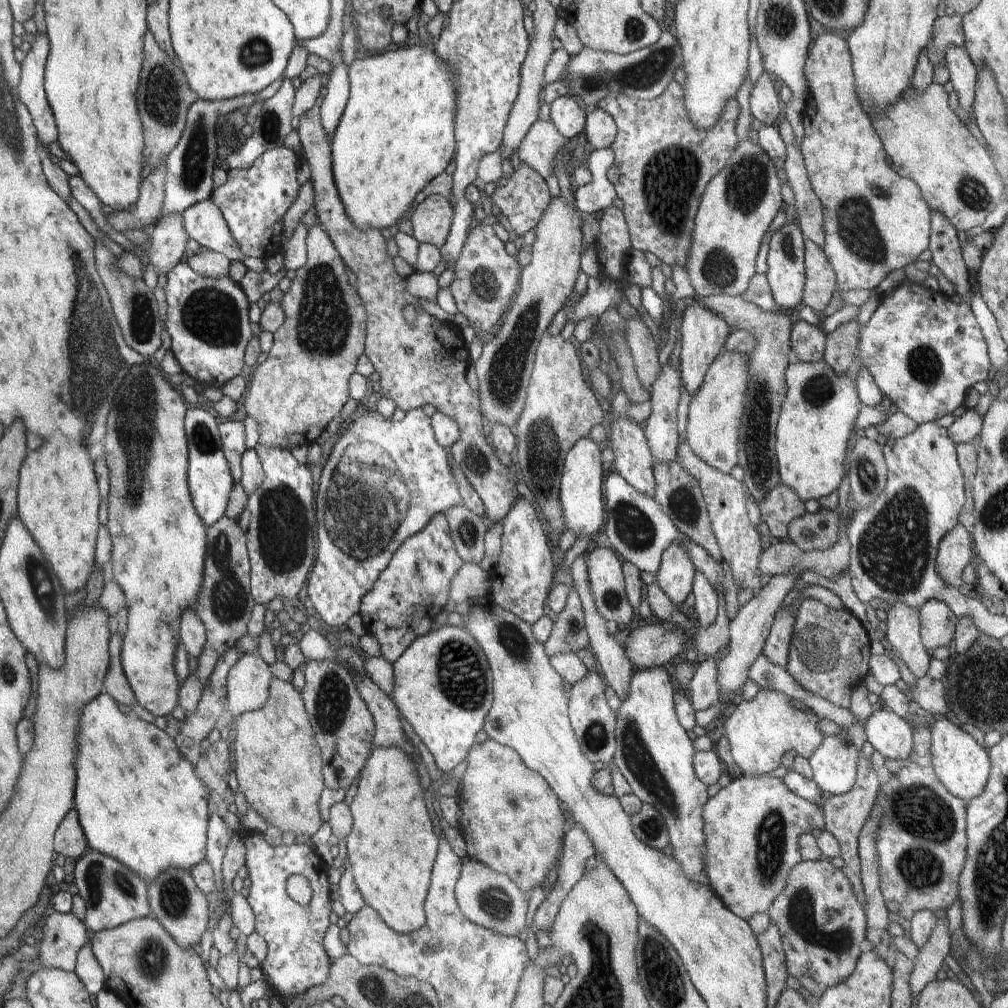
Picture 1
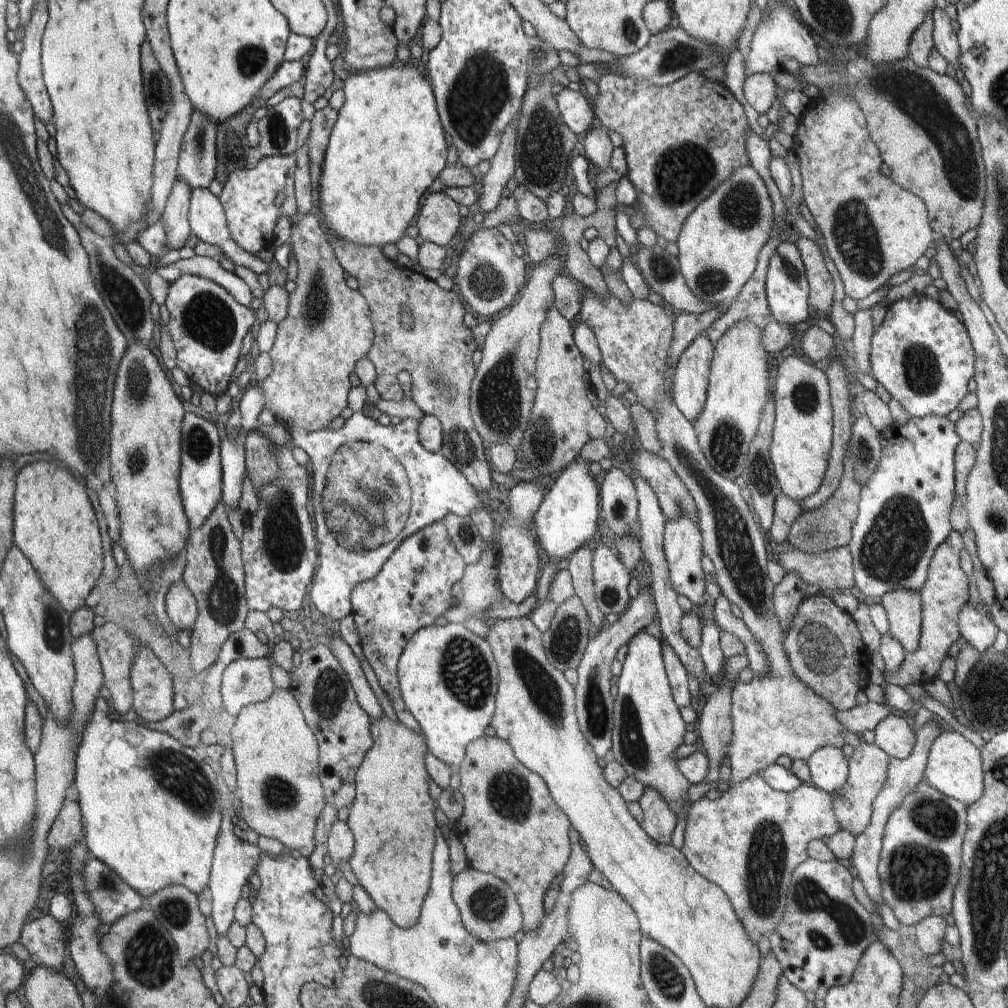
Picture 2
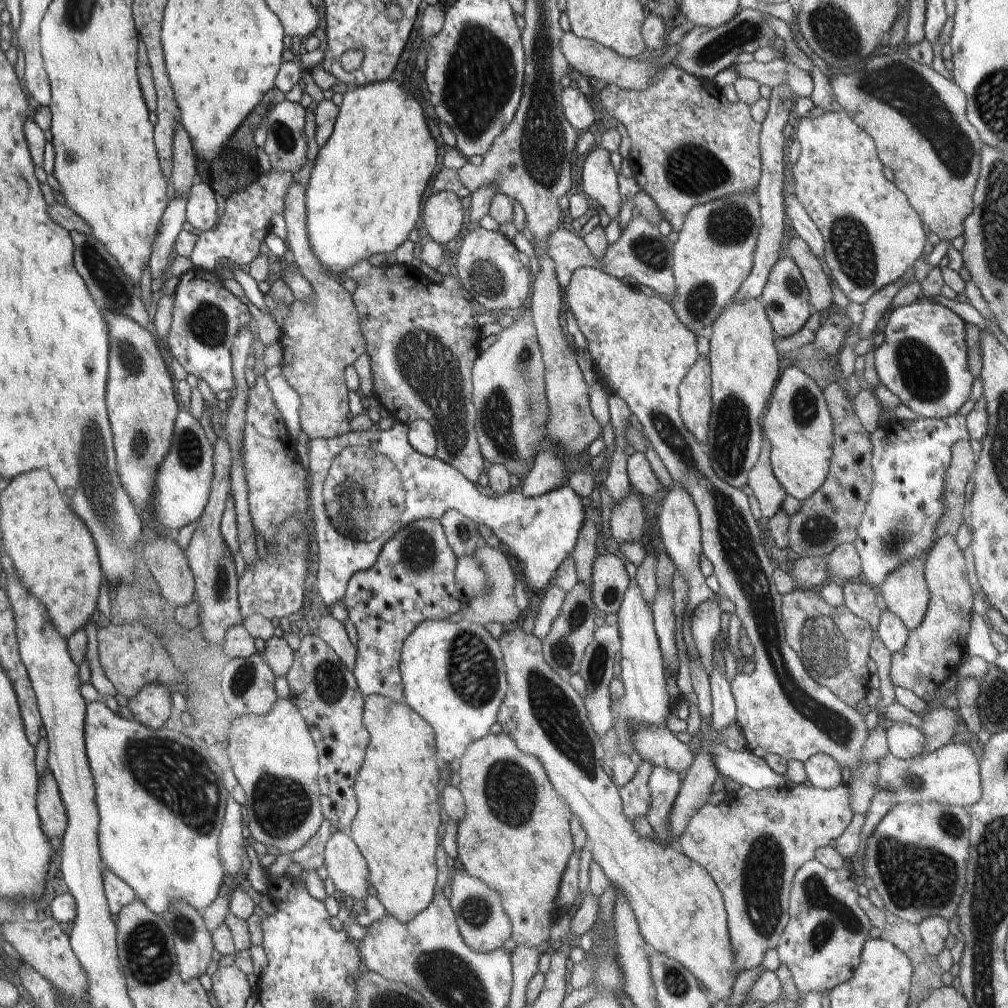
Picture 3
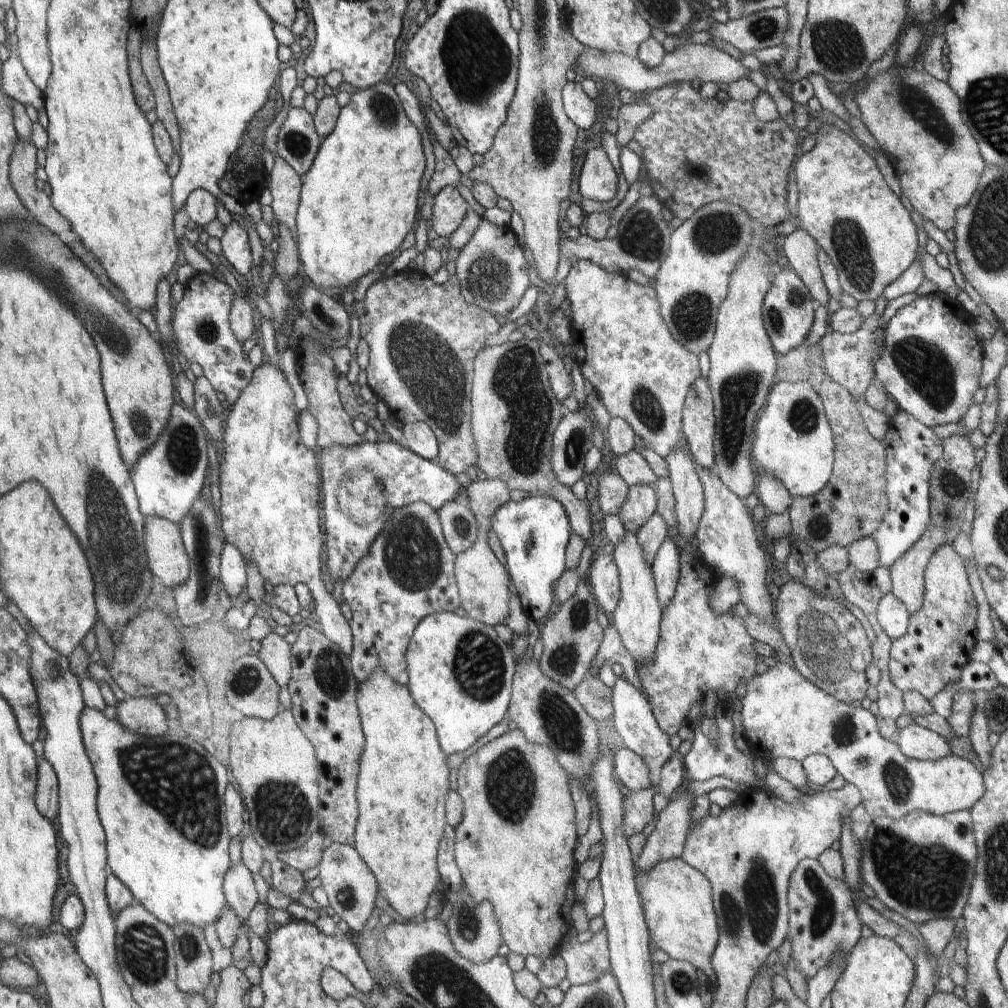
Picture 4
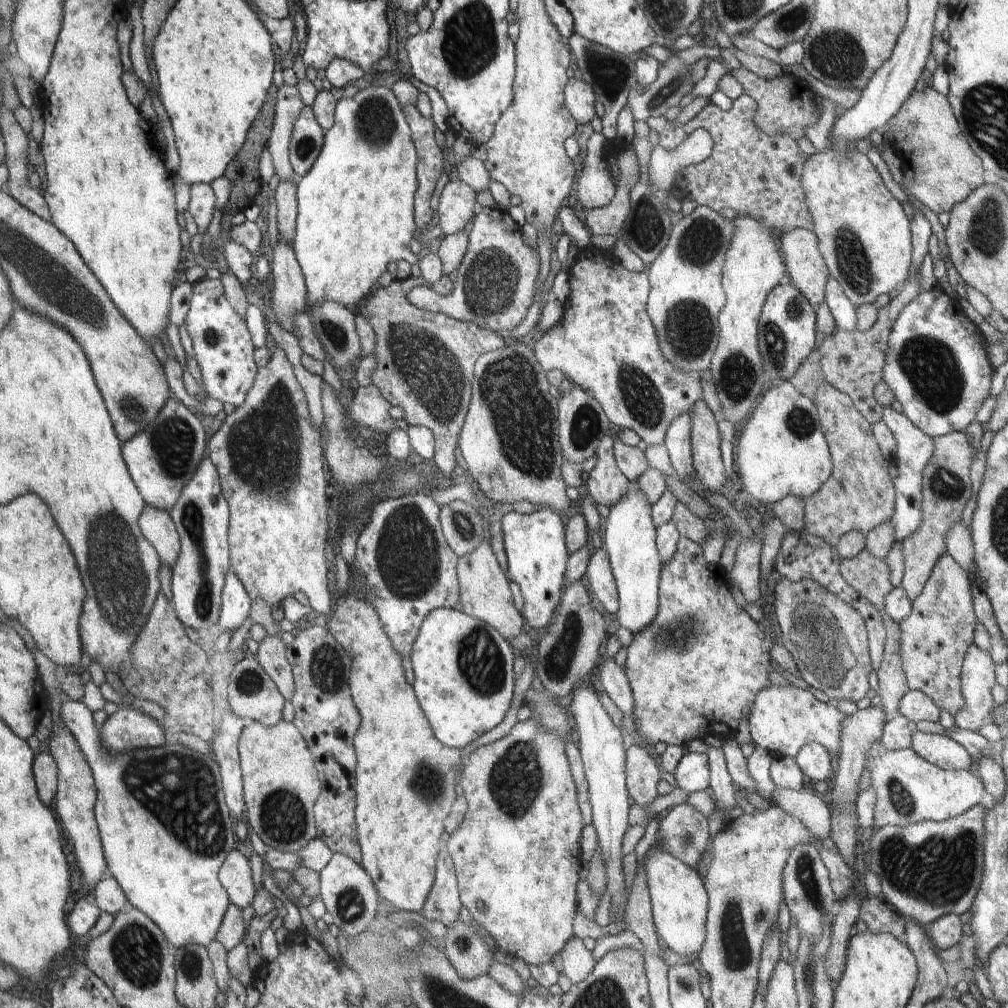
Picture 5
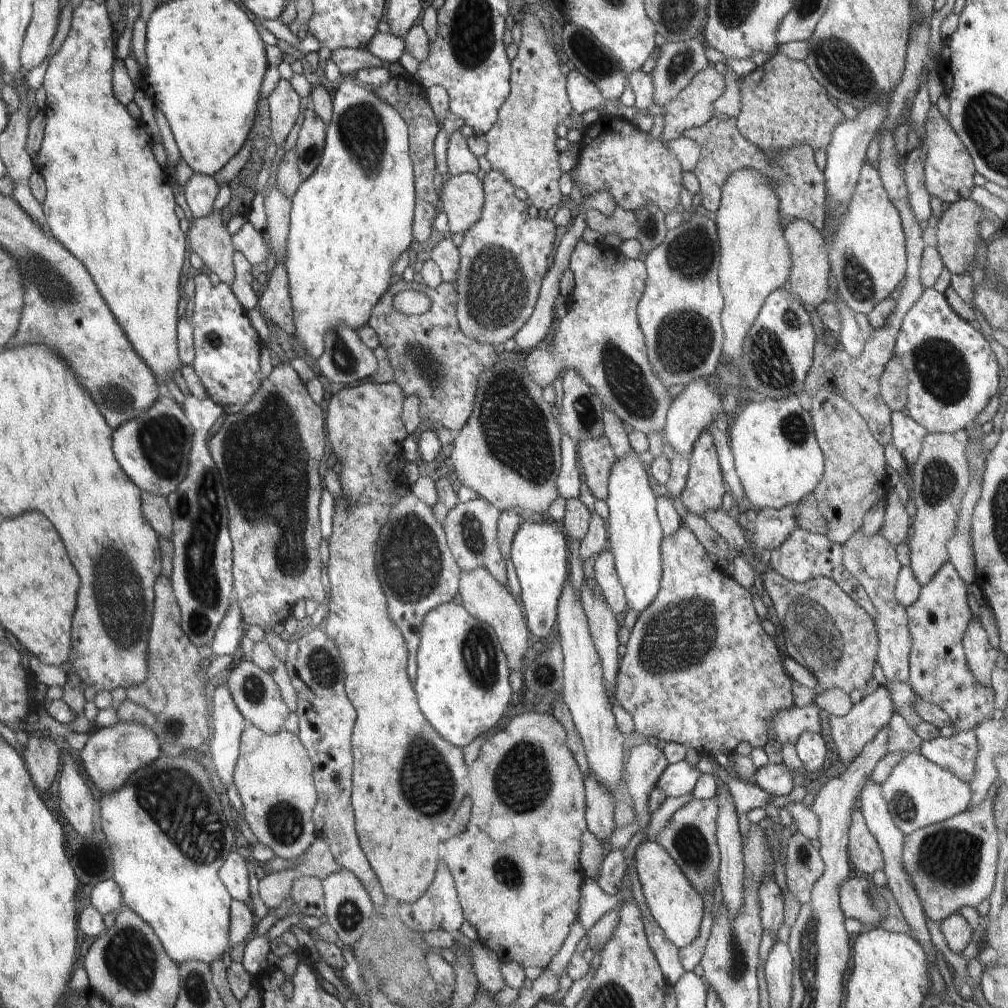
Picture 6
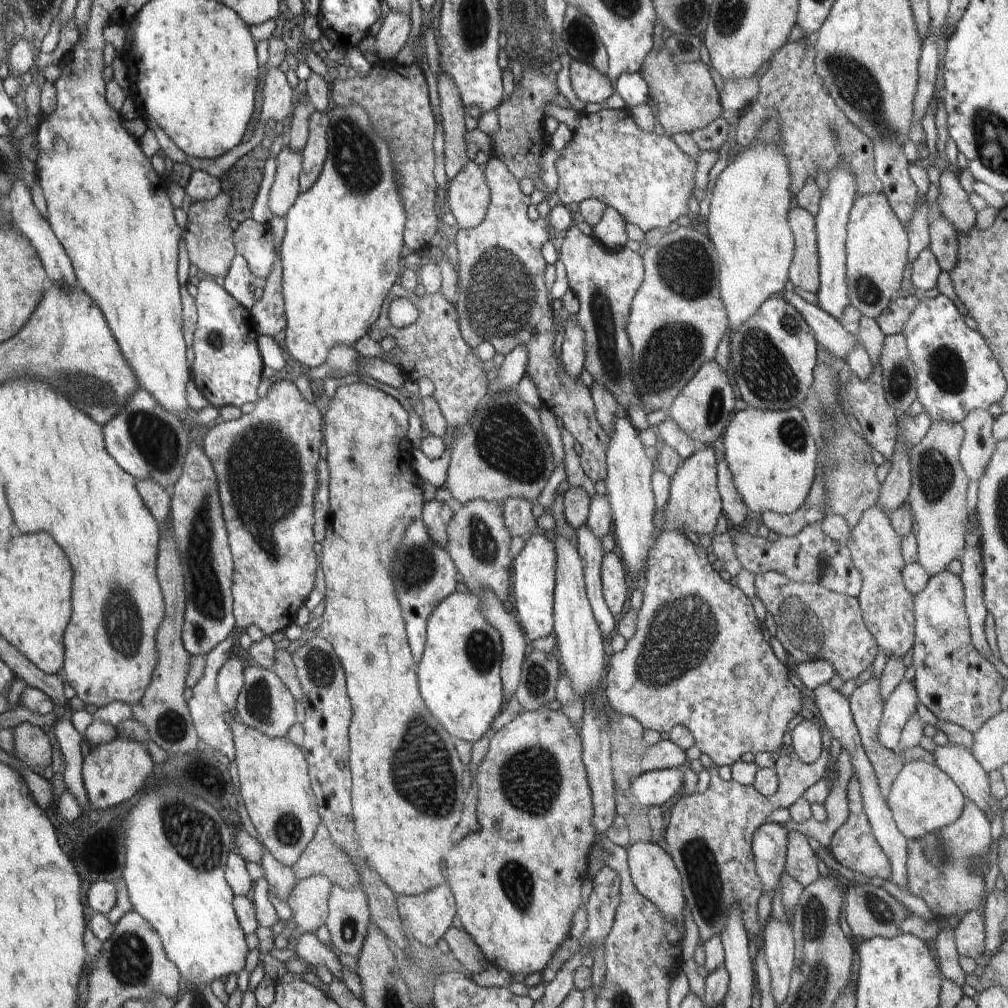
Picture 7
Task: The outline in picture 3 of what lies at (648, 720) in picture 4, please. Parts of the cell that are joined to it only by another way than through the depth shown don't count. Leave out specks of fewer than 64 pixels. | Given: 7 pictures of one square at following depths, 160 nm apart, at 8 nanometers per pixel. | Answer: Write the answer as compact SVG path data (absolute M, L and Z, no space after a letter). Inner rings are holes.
M644 725L631 732L631 741L641 760L653 767L669 768L683 775L695 759L690 744L682 743L667 727Z

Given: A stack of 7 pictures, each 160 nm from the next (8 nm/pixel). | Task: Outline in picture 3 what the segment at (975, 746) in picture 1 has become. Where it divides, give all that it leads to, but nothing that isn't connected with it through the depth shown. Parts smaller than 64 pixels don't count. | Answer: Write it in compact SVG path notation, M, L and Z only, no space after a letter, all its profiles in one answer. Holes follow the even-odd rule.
M948 743L942 748L903 761L892 753L879 760L874 797L879 791L891 793L898 805L934 801L944 805L966 808L976 804L982 796L980 767L968 744Z

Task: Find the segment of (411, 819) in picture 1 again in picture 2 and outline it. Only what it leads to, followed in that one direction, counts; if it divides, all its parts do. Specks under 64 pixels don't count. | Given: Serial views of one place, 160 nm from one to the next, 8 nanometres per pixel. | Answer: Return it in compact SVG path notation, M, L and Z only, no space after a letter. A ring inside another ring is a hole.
M385 714L371 721L370 732L373 745L356 771L355 797L347 820L355 840L349 864L359 885L374 900L377 908L386 912L401 929L409 929L418 922L425 896L431 887L432 850L437 827L434 808L437 806L436 800L428 793L430 775L426 770L425 756L429 748L423 733L410 730Z

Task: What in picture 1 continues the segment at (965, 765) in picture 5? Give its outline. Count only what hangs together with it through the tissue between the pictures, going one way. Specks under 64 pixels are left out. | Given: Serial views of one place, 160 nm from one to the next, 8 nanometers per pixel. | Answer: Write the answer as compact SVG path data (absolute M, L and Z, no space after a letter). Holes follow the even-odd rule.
M876 707L865 723L866 738L882 756L890 760L908 760L913 751L913 730L892 711Z

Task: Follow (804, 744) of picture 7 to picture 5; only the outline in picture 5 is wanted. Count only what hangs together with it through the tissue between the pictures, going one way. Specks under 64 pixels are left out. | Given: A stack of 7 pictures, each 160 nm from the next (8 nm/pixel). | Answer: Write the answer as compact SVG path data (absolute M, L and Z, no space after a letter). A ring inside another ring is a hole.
M808 743L798 751L794 760L800 770L814 782L820 780L830 781L832 772L830 771L831 756L829 752L818 743Z

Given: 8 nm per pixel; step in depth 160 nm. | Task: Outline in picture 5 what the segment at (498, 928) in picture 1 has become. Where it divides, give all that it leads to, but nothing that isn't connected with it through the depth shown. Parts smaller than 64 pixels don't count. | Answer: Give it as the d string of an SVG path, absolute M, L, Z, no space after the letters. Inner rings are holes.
M458 919L447 928L447 935L443 941L446 958L450 961L458 976L464 980L486 975L490 970L493 951L488 948L484 940L484 932L476 922L470 926Z

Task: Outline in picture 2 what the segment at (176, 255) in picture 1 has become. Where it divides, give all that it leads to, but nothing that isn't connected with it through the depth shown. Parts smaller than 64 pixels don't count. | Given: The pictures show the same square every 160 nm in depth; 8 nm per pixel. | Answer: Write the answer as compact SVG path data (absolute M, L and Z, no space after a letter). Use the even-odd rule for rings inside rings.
M177 177L162 214L167 232L166 250L178 250L186 244L191 231L189 225L191 192L190 185Z

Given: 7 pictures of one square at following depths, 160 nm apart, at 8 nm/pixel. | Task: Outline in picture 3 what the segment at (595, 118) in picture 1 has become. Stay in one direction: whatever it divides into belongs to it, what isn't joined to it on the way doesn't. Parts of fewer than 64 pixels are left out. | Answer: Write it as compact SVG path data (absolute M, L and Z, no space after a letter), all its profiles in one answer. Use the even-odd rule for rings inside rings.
M596 146L588 153L583 165L582 188L589 199L604 207L612 220L619 218L621 205L616 176L607 150Z

